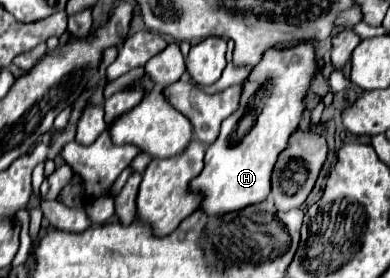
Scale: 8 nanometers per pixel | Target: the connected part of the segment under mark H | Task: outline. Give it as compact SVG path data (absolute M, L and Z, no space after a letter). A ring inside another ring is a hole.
M303 41L289 49L269 49L267 53L263 53L261 61L253 67L249 77L241 85L243 93L239 99L239 109L221 123L221 133L219 133L217 141L207 147L203 171L191 181L191 189L197 189L199 193L203 193L201 207L205 213L219 215L219 213L227 213L227 211L239 211L247 205L267 199L267 195L271 191L271 171L275 167L275 161L277 161L279 153L287 149L291 133L295 133L295 129L299 127L303 111L305 111L303 99L307 97L307 93L313 85L315 73L319 69L323 69L323 65L325 65L323 59L315 57L313 41Z

